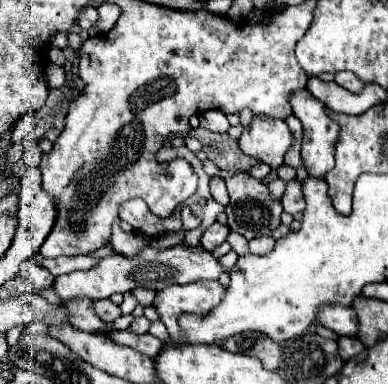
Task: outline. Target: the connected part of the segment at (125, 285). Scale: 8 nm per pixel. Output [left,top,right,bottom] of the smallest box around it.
[55,246,223,300]

